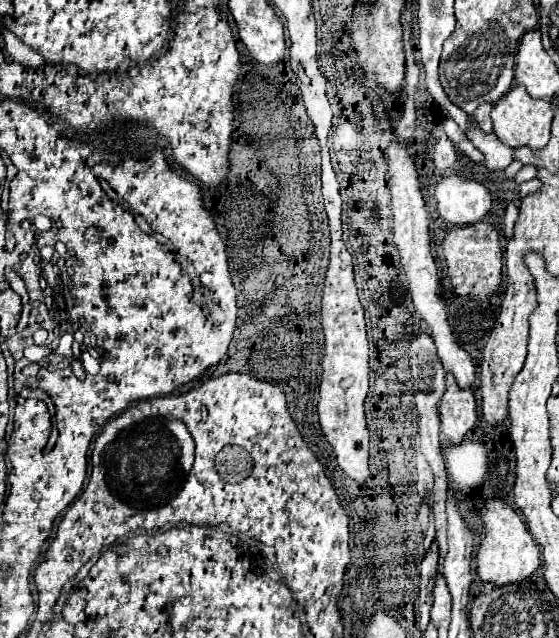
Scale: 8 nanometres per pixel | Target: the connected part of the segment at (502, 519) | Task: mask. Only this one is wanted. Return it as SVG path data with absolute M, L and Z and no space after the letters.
M492 499L482 509L484 519L484 537L478 547L478 577L480 581L490 581L494 585L508 585L508 583L522 583L540 567L540 549L532 535L528 533L524 521L518 513L508 507L506 503Z

